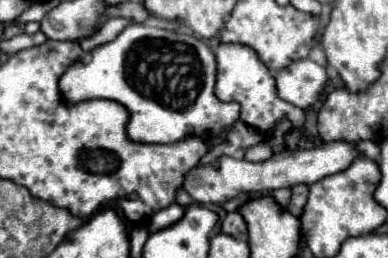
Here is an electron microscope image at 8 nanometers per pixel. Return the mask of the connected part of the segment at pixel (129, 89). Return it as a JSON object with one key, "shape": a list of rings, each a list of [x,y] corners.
{"shape":[[[130,23],[112,43],[106,43],[98,49],[92,51],[92,61],[86,65],[86,63],[74,63],[60,79],[60,89],[62,89],[62,95],[64,95],[64,101],[68,103],[76,103],[76,101],[84,101],[84,99],[114,99],[118,103],[122,103],[128,111],[130,111],[130,121],[128,121],[128,137],[132,141],[138,141],[138,143],[176,143],[180,139],[186,137],[188,133],[188,127],[192,125],[196,129],[196,135],[202,135],[202,133],[210,133],[210,135],[220,135],[224,133],[224,129],[230,129],[232,123],[238,121],[240,117],[240,105],[238,103],[224,103],[220,101],[216,95],[214,95],[214,83],[216,83],[216,57],[212,53],[212,49],[198,37],[194,35],[188,35],[188,33],[182,33],[182,31],[168,31],[168,29],[158,29],[158,27],[150,27],[150,25],[144,25],[144,23]]]}

